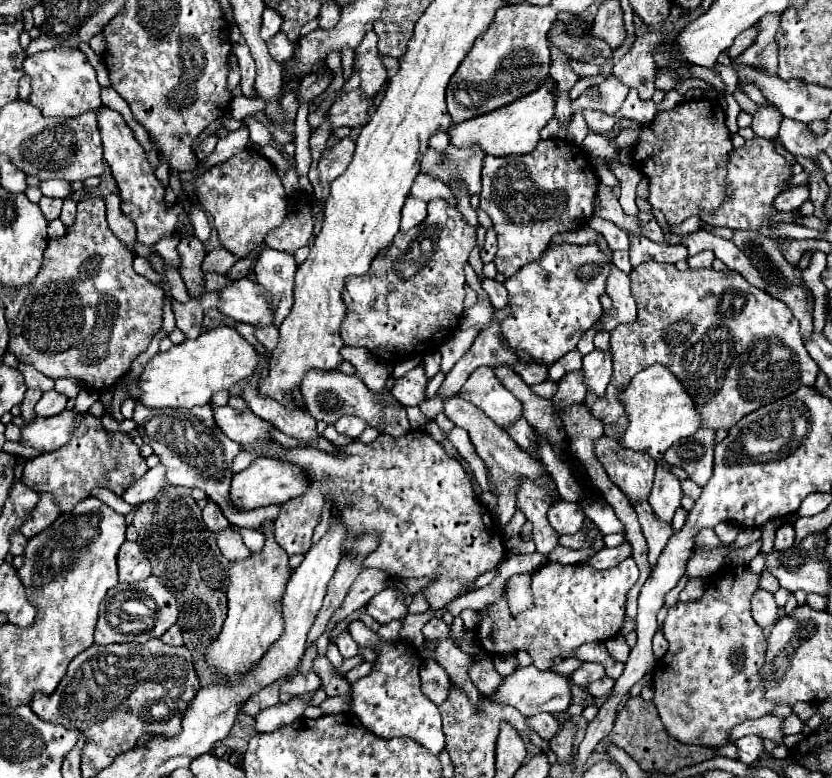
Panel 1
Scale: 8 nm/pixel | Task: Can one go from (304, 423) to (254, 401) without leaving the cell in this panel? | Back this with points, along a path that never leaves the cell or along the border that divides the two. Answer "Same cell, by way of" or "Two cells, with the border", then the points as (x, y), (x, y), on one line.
Same cell, by way of (286, 416), (261, 412)

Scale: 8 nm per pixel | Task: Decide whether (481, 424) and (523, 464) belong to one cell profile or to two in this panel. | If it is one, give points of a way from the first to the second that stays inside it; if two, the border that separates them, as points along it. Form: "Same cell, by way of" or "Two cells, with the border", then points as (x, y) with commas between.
Same cell, by way of (502, 443)

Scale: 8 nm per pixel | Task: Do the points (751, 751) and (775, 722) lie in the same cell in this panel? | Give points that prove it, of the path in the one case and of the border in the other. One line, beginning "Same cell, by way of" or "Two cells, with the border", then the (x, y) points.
Two cells, with the border (734, 743), (735, 741), (738, 741), (739, 739), (742, 739), (743, 737), (749, 735), (756, 735), (757, 737), (764, 739)

